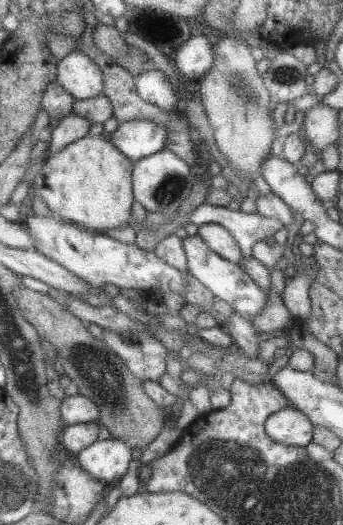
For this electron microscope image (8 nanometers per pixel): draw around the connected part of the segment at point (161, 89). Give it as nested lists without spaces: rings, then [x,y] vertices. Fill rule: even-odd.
[[[144,69],[135,77],[137,94],[148,103],[167,112],[178,112],[181,100],[161,70]]]

